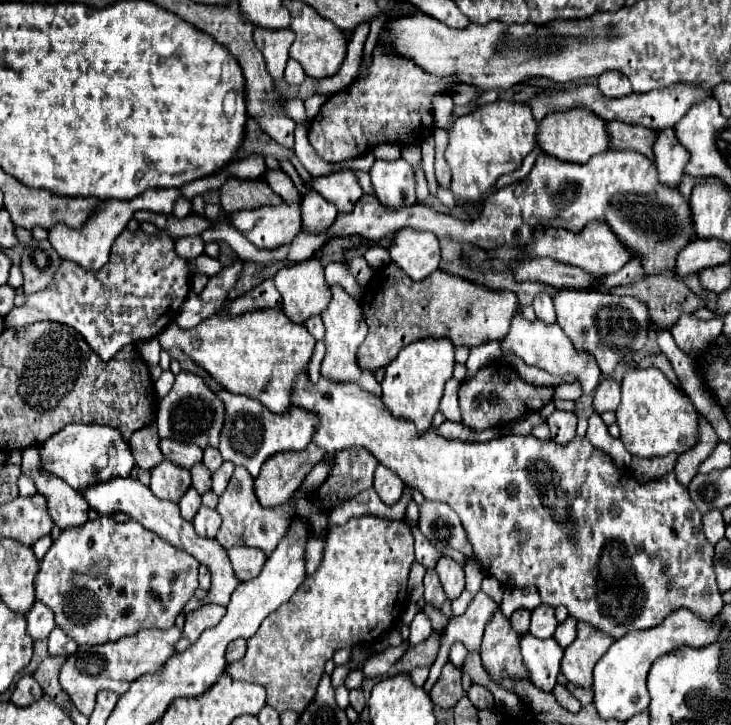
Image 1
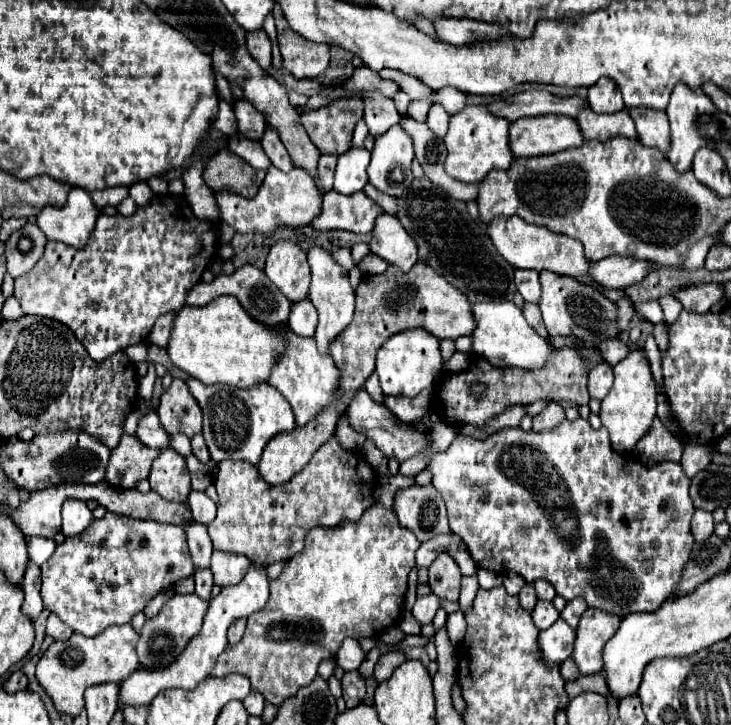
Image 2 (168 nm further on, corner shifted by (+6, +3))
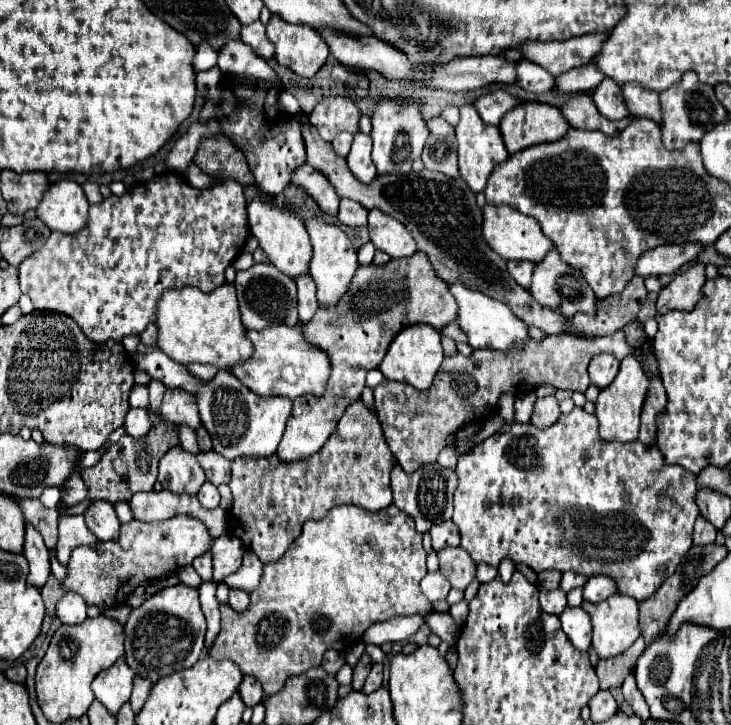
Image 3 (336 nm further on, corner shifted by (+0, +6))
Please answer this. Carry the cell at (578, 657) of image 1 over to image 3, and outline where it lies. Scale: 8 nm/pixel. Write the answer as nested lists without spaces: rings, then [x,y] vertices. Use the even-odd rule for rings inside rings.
[[[615,594],[599,604],[583,602],[593,622],[593,646],[599,658],[611,658],[627,650],[639,638],[639,604],[635,598]]]

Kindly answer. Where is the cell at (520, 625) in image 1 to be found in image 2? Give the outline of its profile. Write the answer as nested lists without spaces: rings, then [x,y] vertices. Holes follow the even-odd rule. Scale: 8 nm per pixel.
[[[525,585],[525,587],[519,591],[519,605],[521,605],[521,609],[525,609],[525,611],[533,611],[535,603],[537,603],[537,597],[535,597],[533,587]]]

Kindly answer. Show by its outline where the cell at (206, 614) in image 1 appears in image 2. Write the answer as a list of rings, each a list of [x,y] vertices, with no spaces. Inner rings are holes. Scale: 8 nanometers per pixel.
[[[195,593],[191,595],[175,595],[165,603],[165,607],[159,611],[157,617],[149,619],[145,627],[139,631],[141,639],[137,643],[137,655],[141,661],[141,667],[145,669],[159,669],[163,665],[169,665],[187,645],[187,641],[199,633],[203,617],[209,609],[209,603]]]

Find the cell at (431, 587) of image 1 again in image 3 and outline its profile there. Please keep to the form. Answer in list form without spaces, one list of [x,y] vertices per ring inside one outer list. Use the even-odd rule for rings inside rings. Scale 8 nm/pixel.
[[[451,520],[435,524],[429,532],[431,532],[431,540],[433,540],[433,550],[437,550],[437,552],[447,546],[457,546],[461,540],[459,530]]]

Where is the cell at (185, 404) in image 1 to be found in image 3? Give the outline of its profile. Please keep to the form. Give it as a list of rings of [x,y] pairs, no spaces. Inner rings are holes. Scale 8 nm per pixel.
[[[167,390],[165,392],[165,396],[161,400],[159,416],[171,424],[187,424],[191,428],[201,426],[197,404],[193,402],[191,394],[183,392],[183,390]]]

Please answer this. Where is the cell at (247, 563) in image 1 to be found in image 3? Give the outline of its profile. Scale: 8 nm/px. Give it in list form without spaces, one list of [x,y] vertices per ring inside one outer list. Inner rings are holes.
[[[223,534],[223,538],[213,540],[211,556],[213,556],[213,578],[223,580],[225,576],[239,570],[243,558],[243,542],[239,542],[235,534]]]

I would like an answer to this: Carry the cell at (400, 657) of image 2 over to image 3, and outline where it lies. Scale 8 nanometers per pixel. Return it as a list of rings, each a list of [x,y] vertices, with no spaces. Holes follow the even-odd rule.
[[[375,664],[373,670],[369,672],[369,676],[367,676],[367,680],[365,680],[361,692],[363,692],[363,694],[375,692],[375,690],[381,686],[381,674],[383,674],[383,666],[381,666],[381,664]]]

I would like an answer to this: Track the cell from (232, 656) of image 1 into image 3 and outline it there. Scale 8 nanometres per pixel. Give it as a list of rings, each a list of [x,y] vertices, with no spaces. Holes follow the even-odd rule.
[[[229,588],[229,604],[233,610],[243,612],[249,606],[249,594],[241,588]]]

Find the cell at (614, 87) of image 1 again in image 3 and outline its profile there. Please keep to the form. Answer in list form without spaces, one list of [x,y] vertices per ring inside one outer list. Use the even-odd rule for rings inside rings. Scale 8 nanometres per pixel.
[[[605,78],[601,82],[601,86],[595,88],[593,100],[595,100],[599,112],[609,120],[623,120],[629,116],[629,110],[621,96],[621,88],[619,88],[619,84],[611,82],[611,78]]]

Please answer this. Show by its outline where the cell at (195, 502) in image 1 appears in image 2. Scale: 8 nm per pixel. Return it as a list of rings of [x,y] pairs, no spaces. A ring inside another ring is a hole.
[[[187,521],[187,525],[183,525],[183,529],[187,535],[187,543],[189,543],[189,551],[191,551],[195,567],[209,567],[213,547],[211,547],[211,539],[207,535],[207,527],[197,521]]]

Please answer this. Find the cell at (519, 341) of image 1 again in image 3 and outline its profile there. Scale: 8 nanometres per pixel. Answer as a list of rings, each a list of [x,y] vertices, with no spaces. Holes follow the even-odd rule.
[[[459,282],[455,284],[449,284],[449,290],[451,294],[455,296],[457,300],[457,326],[465,332],[467,336],[467,344],[471,348],[493,348],[493,350],[501,350],[501,352],[507,352],[511,348],[511,344],[517,344],[517,342],[523,342],[529,338],[527,334],[527,326],[525,322],[521,322],[511,310],[509,306],[505,306],[503,302],[495,300],[495,298],[489,298],[477,290],[471,290]]]

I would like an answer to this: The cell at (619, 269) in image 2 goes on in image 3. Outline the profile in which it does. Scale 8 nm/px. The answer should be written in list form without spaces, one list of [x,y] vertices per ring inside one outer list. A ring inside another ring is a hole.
[[[671,244],[671,246],[659,246],[655,250],[647,250],[635,266],[637,276],[661,276],[661,274],[673,274],[683,264],[695,260],[703,246],[699,244]]]

